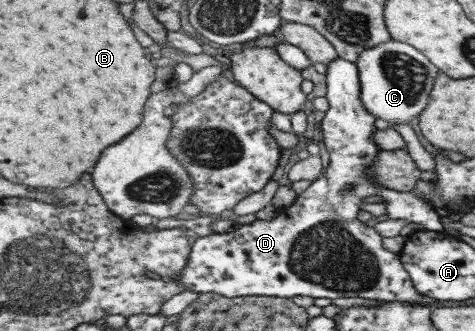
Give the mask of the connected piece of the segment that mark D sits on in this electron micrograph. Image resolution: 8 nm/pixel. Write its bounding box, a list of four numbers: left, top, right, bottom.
[177,58,442,308]

